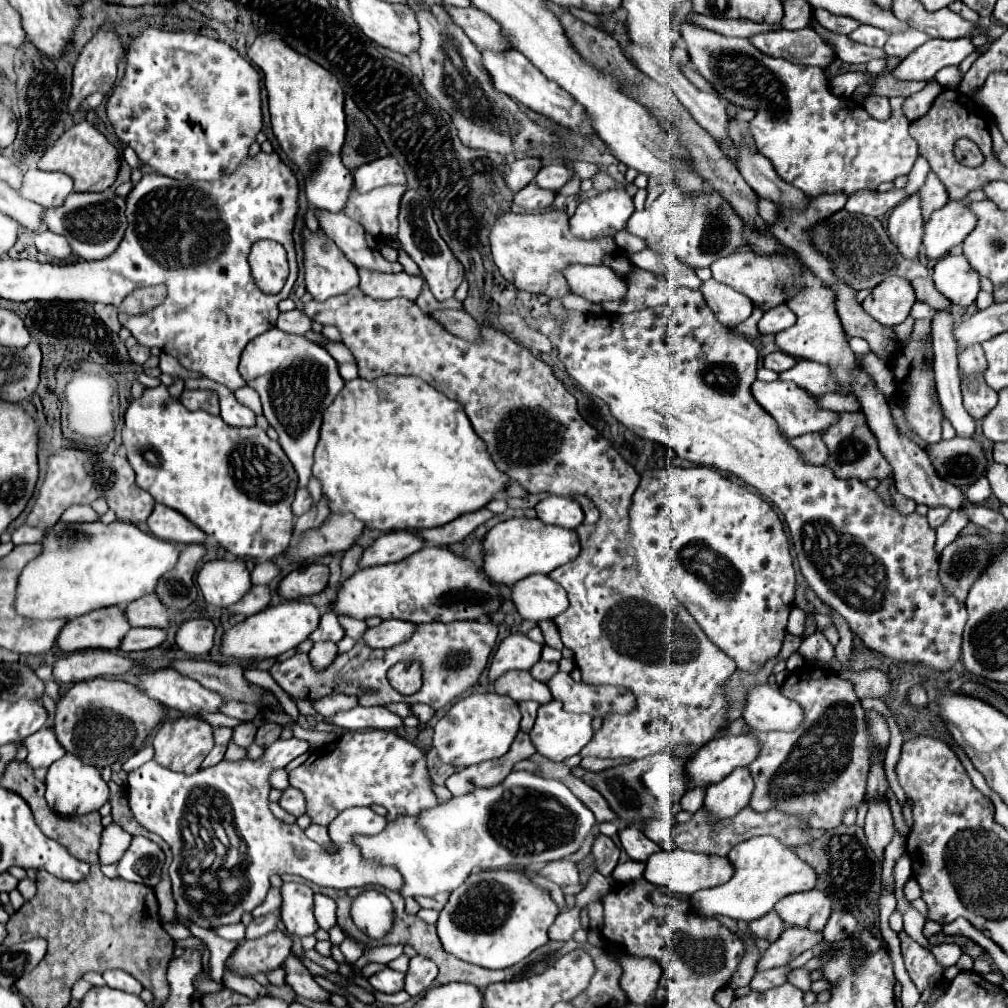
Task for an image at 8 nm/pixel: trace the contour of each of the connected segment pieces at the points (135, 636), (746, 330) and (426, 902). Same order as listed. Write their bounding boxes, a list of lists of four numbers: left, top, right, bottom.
[[121,628,167,652],[737,306,763,336],[417,894,449,910]]

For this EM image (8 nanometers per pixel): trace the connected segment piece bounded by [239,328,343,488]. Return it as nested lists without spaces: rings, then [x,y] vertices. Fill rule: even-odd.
[[[273,328],[257,338],[253,338],[239,364],[239,374],[261,396],[263,414],[271,428],[279,434],[279,444],[291,460],[295,472],[299,474],[299,488],[307,488],[313,468],[313,452],[319,438],[323,410],[333,402],[333,398],[343,388],[343,378],[337,372],[337,362],[331,354],[307,340],[305,336],[287,334]]]

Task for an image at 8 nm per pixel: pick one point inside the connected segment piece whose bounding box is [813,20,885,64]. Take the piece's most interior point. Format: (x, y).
(847, 50)

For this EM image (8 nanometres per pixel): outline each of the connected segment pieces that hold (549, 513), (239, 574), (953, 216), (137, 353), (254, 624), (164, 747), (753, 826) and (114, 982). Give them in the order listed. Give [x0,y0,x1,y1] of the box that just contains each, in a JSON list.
[[537,496,583,528],[197,560,251,608],[925,200,977,258],[129,344,151,366],[221,600,321,658],[153,718,213,772],[673,806,813,856],[103,970,143,994]]

